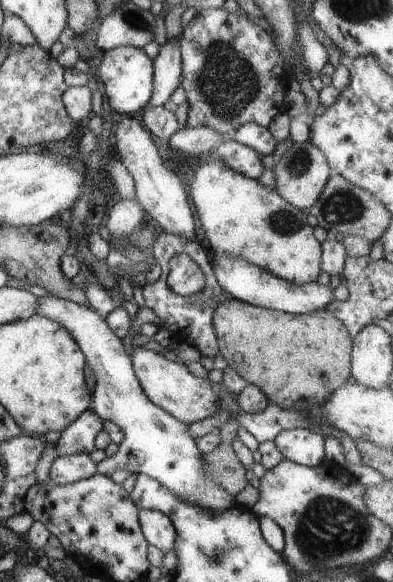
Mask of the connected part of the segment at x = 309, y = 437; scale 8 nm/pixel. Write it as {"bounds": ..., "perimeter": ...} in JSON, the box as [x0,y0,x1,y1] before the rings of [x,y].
{"bounds":[273,427,325,467],"perimeter":[[[297,427],[281,431],[273,443],[284,459],[298,465],[316,467],[321,465],[325,458],[324,439],[321,434]]]}

